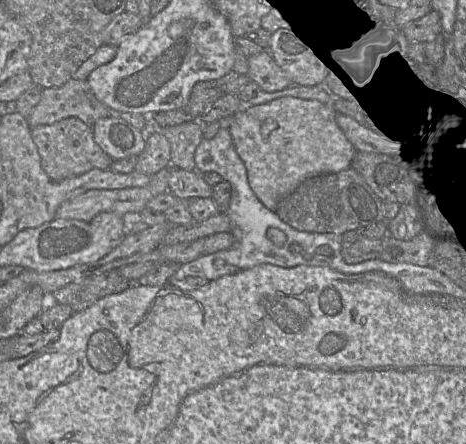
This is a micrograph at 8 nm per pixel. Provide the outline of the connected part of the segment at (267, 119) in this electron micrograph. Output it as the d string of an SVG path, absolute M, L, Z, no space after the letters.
M284 96L265 104L246 106L231 117L230 133L235 149L246 166L249 185L269 210L276 211L278 205L304 181L351 167L357 150L339 128L336 115L337 111L332 106L318 100Z

